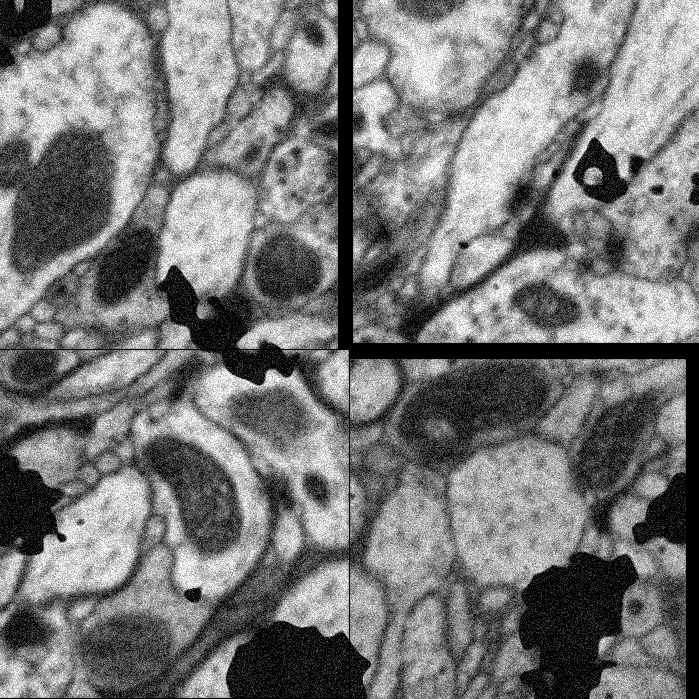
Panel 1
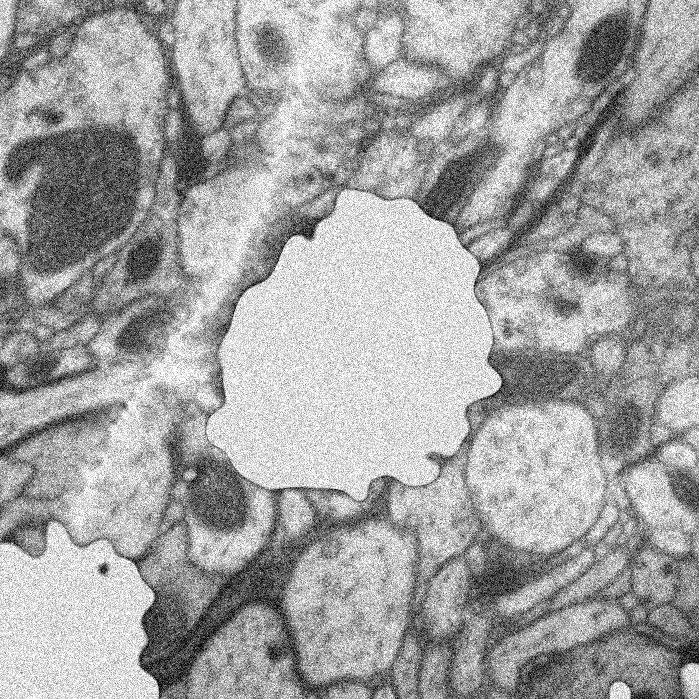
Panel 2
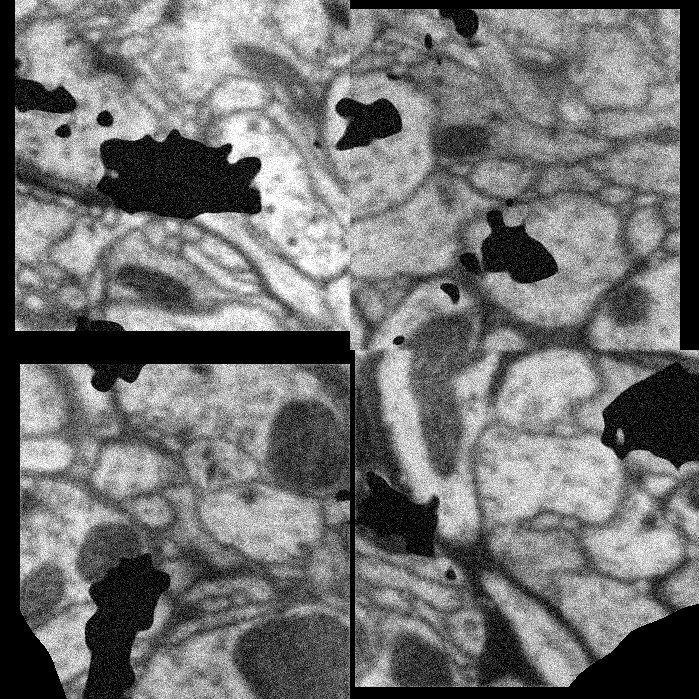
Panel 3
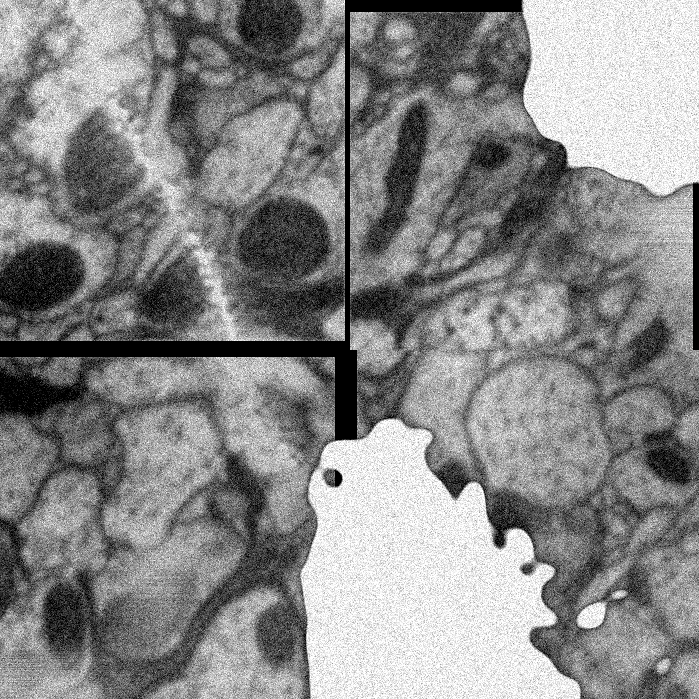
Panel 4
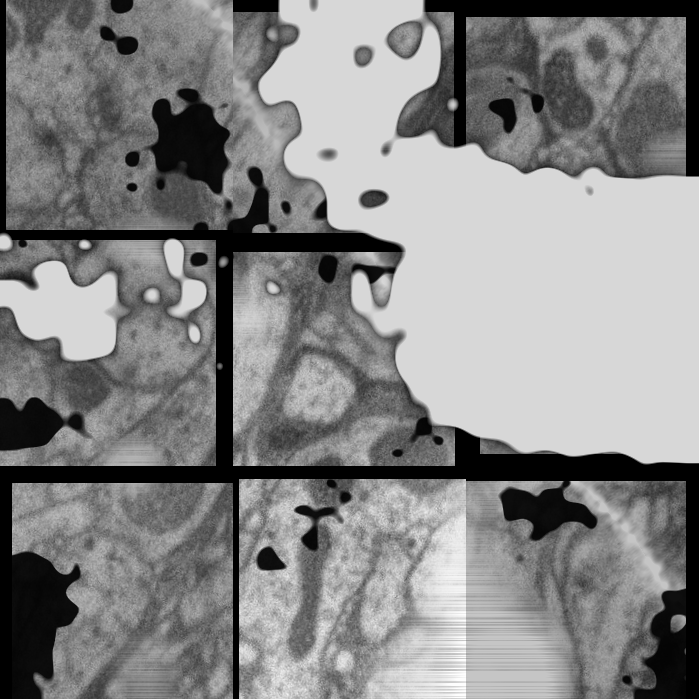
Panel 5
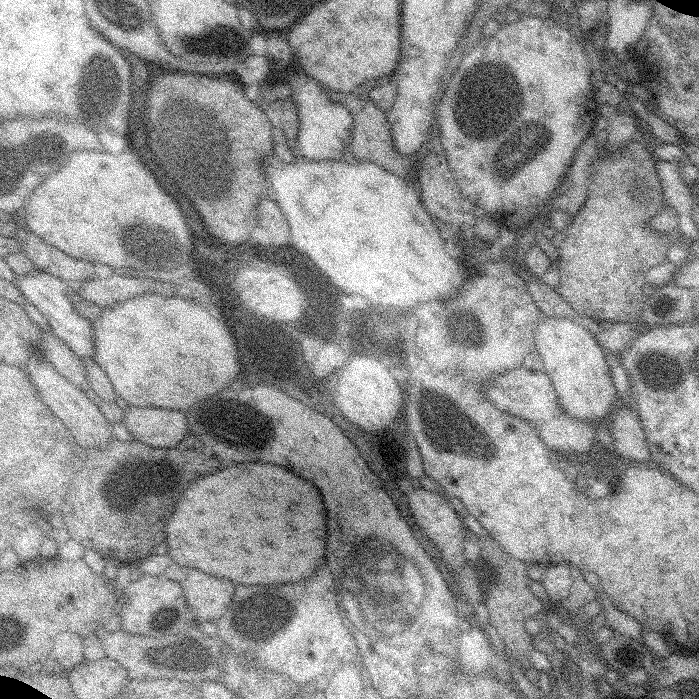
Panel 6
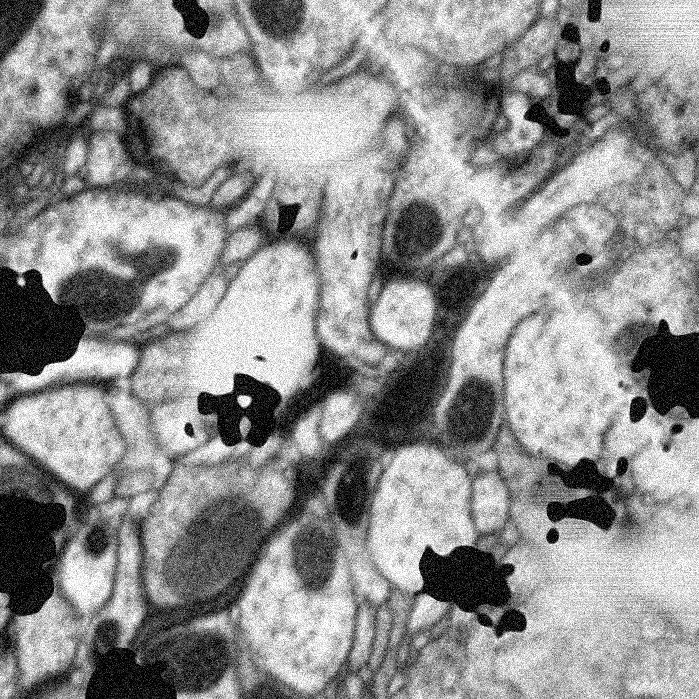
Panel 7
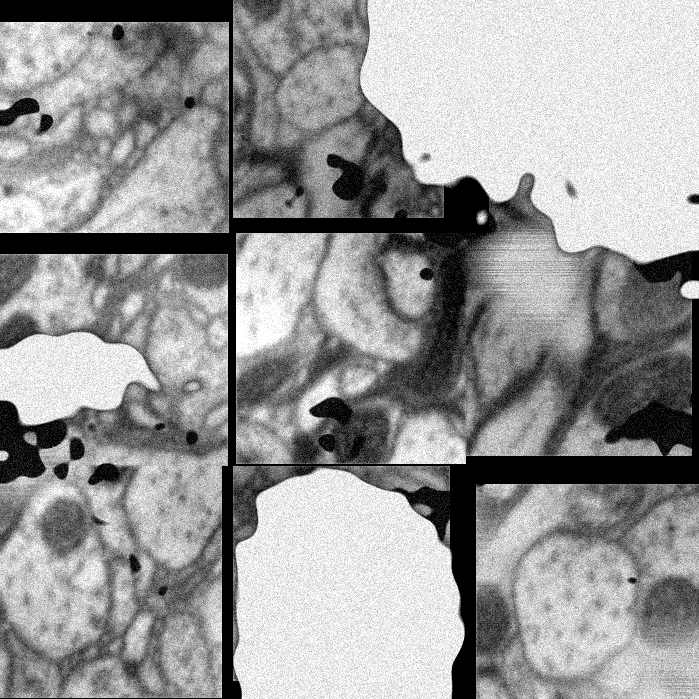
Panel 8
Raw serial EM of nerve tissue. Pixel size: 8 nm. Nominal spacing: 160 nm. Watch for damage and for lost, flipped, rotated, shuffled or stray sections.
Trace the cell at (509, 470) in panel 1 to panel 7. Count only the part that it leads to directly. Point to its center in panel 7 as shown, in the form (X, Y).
(564, 369)

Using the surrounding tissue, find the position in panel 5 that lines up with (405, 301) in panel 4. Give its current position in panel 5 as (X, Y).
(283, 434)

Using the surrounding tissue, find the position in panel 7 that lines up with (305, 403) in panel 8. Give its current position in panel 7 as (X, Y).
(309, 415)

